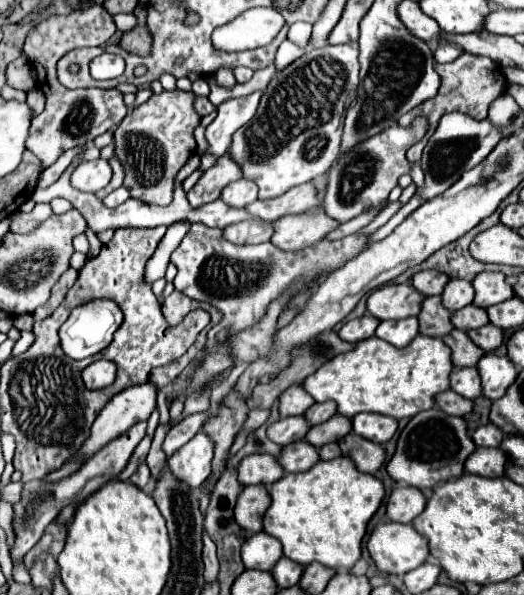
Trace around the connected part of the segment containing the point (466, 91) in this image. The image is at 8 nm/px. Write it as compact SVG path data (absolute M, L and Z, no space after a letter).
M461 53L455 61L451 63L443 63L443 65L435 65L435 71L439 73L441 77L441 87L437 91L437 95L433 99L427 99L423 105L419 105L419 109L411 109L411 113L405 113L401 119L399 119L399 125L401 127L409 127L413 123L413 119L417 117L425 117L429 121L429 129L427 133L423 135L421 141L417 141L413 147L409 147L407 151L407 159L411 163L417 163L421 159L421 151L425 147L425 143L429 141L429 137L433 135L439 119L445 115L445 113L451 113L451 111L463 111L475 119L485 119L487 117L487 111L489 111L489 105L501 97L507 89L507 79L503 77L499 65L489 59L489 57L477 57L477 55L469 55L469 53Z

